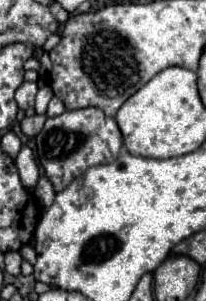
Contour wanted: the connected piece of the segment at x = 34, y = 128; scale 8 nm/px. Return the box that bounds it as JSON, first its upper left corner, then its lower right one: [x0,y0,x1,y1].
[21,114,47,136]

